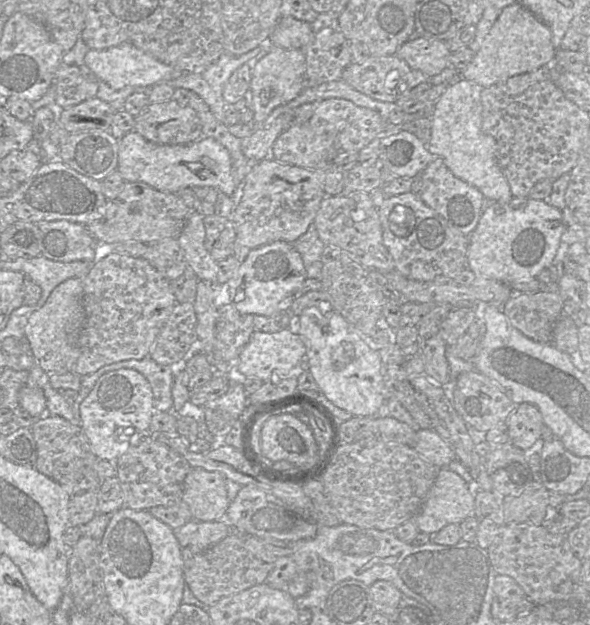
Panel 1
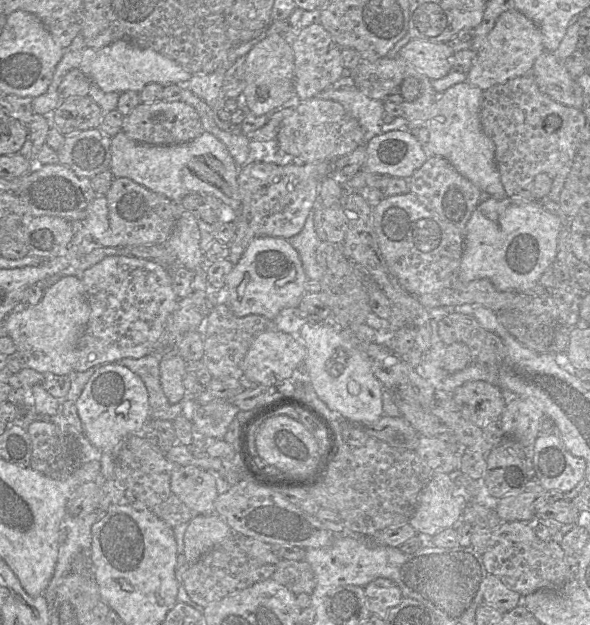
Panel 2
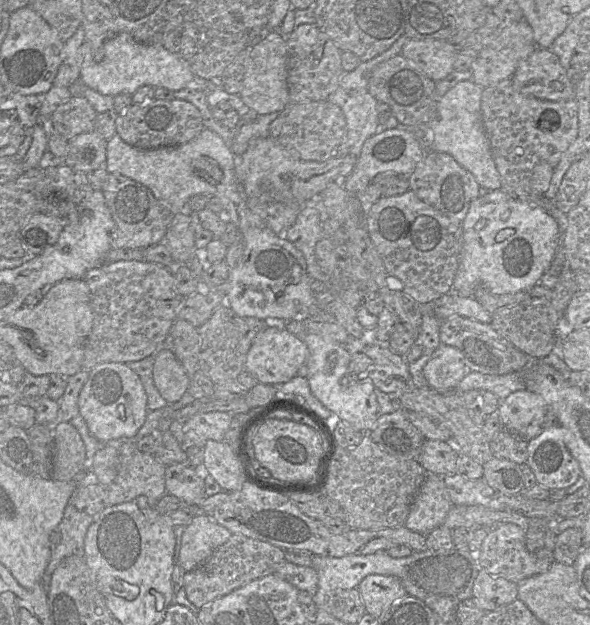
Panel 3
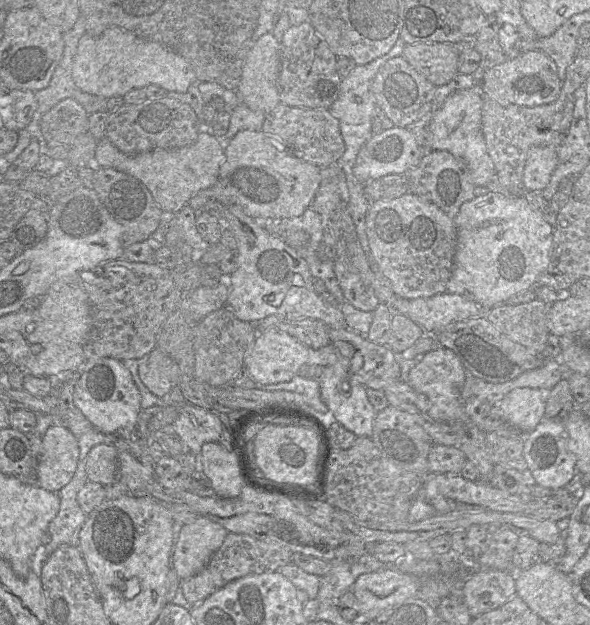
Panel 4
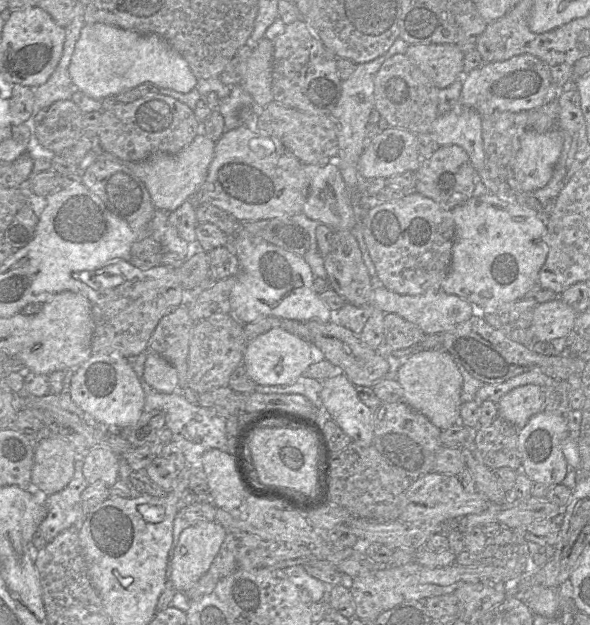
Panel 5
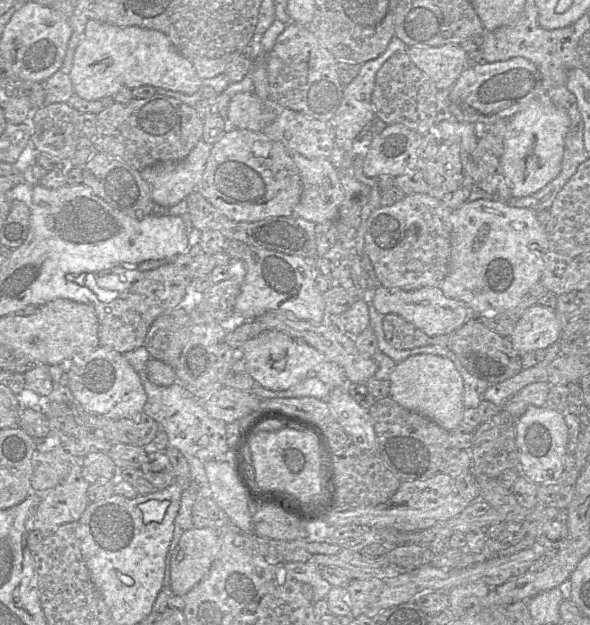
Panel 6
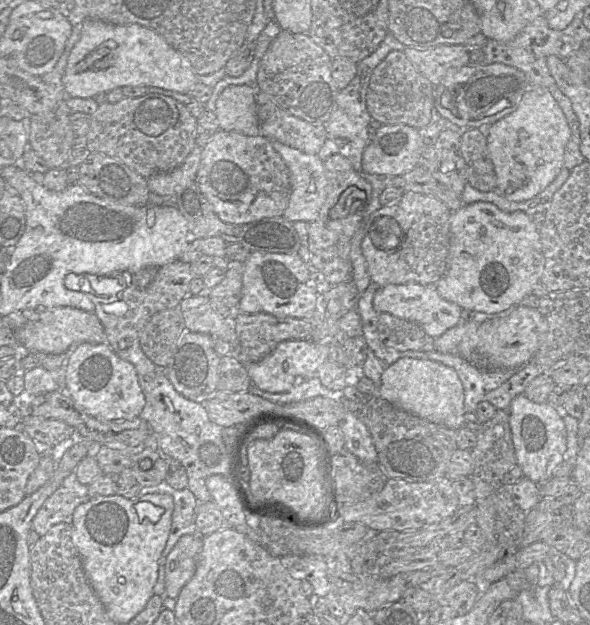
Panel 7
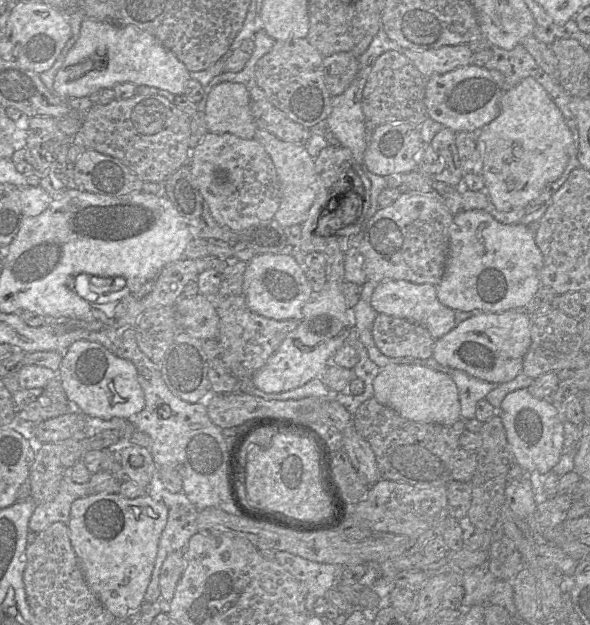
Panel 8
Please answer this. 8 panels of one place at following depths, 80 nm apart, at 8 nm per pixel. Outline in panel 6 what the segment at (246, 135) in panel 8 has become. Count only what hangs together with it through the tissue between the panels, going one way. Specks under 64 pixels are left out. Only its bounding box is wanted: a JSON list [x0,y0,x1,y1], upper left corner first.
[227,92,262,130]

